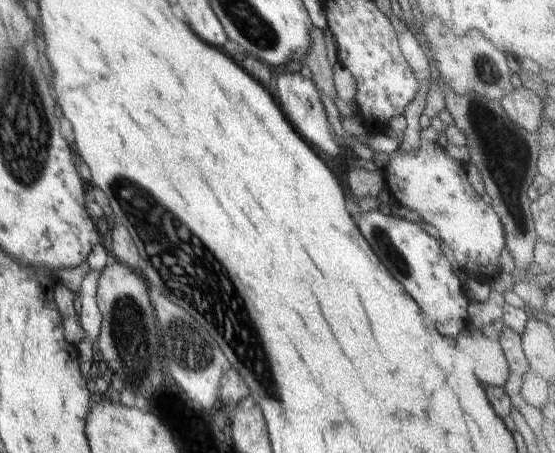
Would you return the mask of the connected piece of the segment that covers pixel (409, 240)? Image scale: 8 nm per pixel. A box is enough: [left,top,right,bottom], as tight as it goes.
[357,210,467,336]

